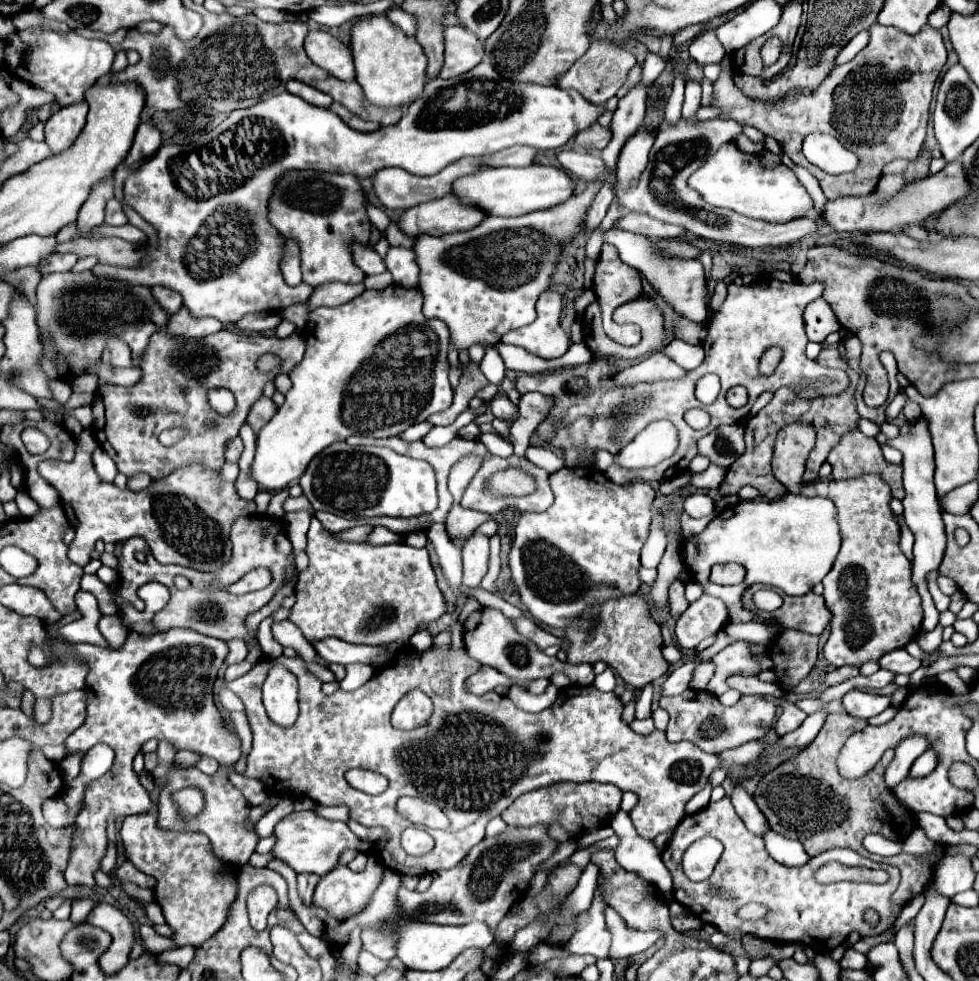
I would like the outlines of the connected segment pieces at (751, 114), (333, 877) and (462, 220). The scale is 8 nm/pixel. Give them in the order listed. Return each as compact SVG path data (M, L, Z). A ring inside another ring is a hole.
M880 23L870 27L870 43L848 63L838 65L824 81L822 85L810 93L810 91L790 91L784 101L776 101L776 103L764 103L764 101L752 101L750 97L742 95L740 89L736 89L734 85L735 69L732 64L731 57L724 57L720 62L722 65L722 75L720 79L714 83L714 95L712 95L712 105L722 111L722 119L734 119L734 121L744 121L750 127L760 129L766 137L772 137L778 141L780 147L784 147L782 151L796 163L806 167L820 183L824 195L828 199L836 199L836 197L846 197L846 195L868 195L876 189L878 179L882 175L882 167L886 163L890 163L892 159L904 157L904 159L914 159L924 143L926 137L926 125L928 125L928 109L930 109L930 101L932 101L932 89L934 83L942 71L946 63L946 47L942 43L942 35L938 29L932 29L930 25L926 25L920 33L916 35L908 35L908 33L900 33L900 29L892 29L892 27L884 27ZM806 133L830 133L834 137L838 137L840 141L844 141L850 151L854 151L858 155L858 167L852 173L842 173L842 175L828 175L822 173L818 167L814 167L812 163L806 161L806 157L800 153L802 149L802 139Z
M370 859L366 869L360 873L354 873L348 867L338 865L336 869L332 869L332 873L326 873L320 879L320 883L314 891L314 905L326 909L336 919L348 919L366 907L366 903L370 901L370 895L376 891L376 887L382 881L382 871L384 871L384 865L376 859Z
M446 195L438 201L420 203L408 211L402 211L396 221L404 235L416 239L420 235L444 235L452 231L466 231L476 227L486 215L480 209L462 207L454 195Z

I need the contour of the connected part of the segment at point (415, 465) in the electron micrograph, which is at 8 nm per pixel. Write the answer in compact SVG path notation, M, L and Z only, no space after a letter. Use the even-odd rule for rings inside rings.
M348 443L330 445L312 459L304 477L300 477L300 487L304 491L304 497L312 503L314 511L328 511L344 519L374 517L374 515L412 517L430 513L438 505L436 479L432 467L426 461L400 455L388 447L350 447Z

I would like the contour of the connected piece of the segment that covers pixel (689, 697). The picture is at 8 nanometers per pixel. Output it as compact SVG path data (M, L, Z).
M686 689L684 693L674 697L662 697L660 707L670 713L666 739L692 741L706 753L722 753L726 749L734 749L748 741L762 739L772 729L776 717L776 705L772 701L766 701L760 695L742 697L736 705L726 707L718 701L716 695L708 691L696 691L696 689Z

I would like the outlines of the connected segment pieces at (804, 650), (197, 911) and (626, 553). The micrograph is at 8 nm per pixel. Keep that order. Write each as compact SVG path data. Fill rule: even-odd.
M786 629L768 653L774 659L774 671L778 675L776 683L782 685L782 689L792 691L798 681L802 681L810 673L816 661L818 635Z
M158 809L140 817L126 817L122 823L122 843L126 859L146 875L156 879L154 897L166 913L176 947L200 945L226 921L228 907L236 899L236 867L222 863L210 851L202 833L172 833L156 827Z
M568 467L550 475L550 487L556 499L548 511L522 513L510 551L510 571L520 595L520 603L526 607L532 619L548 627L566 627L586 607L636 593L642 585L638 577L640 551L648 539L648 529L654 515L650 507L656 491L646 481L618 485L606 479L602 471L592 469L588 473L578 473Z

